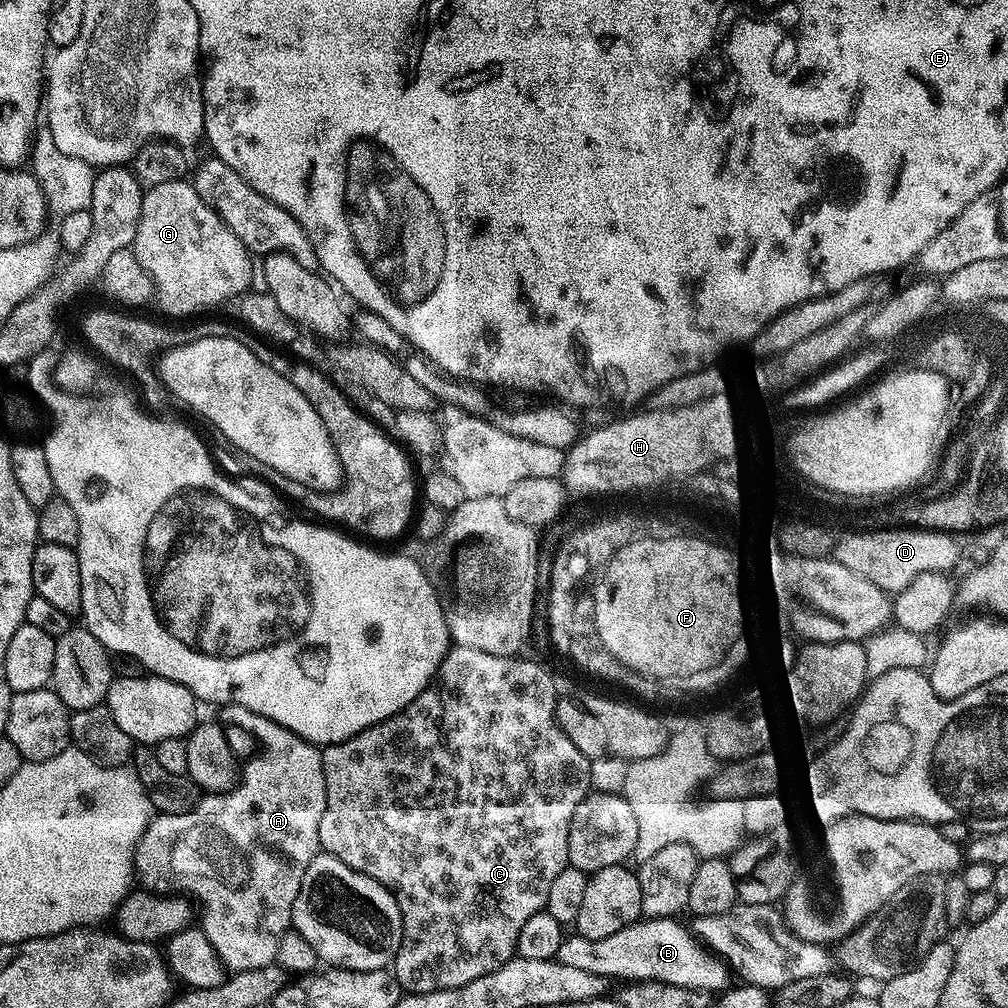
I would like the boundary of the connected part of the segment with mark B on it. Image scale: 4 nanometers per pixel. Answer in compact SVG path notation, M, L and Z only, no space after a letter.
M654 917L635 920L630 926L618 930L618 934L610 934L610 938L591 940L585 936L569 935L558 950L556 959L566 966L578 966L578 970L586 970L590 974L598 974L605 978L613 976L616 982L633 980L657 980L674 986L686 986L694 990L702 990L709 994L719 994L729 987L730 969L715 952L704 947L687 927L679 924L679 919Z

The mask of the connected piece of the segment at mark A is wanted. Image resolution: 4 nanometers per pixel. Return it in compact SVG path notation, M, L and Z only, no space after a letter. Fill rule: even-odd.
M226 704L219 709L219 719L225 725L233 724L242 726L242 730L250 730L254 734L257 745L268 747L268 768L248 768L243 769L243 779L237 783L231 792L219 794L201 795L199 802L186 814L174 814L170 816L153 815L152 821L148 823L147 830L142 834L142 838L136 844L136 854L134 857L134 872L145 889L157 894L187 894L189 897L201 900L205 904L204 921L202 927L206 938L210 938L210 944L214 946L218 958L223 962L225 969L229 973L245 972L246 970L258 970L267 964L276 963L278 954L278 942L289 931L292 922L292 907L294 898L298 898L298 890L302 886L302 878L310 866L310 862L321 851L320 839L318 838L318 822L322 822L322 814L326 810L326 778L322 770L321 749L315 744L308 743L301 736L295 736L290 730L278 726L270 718L262 718L262 714L254 714L254 710L246 710L246 706L237 704Z

